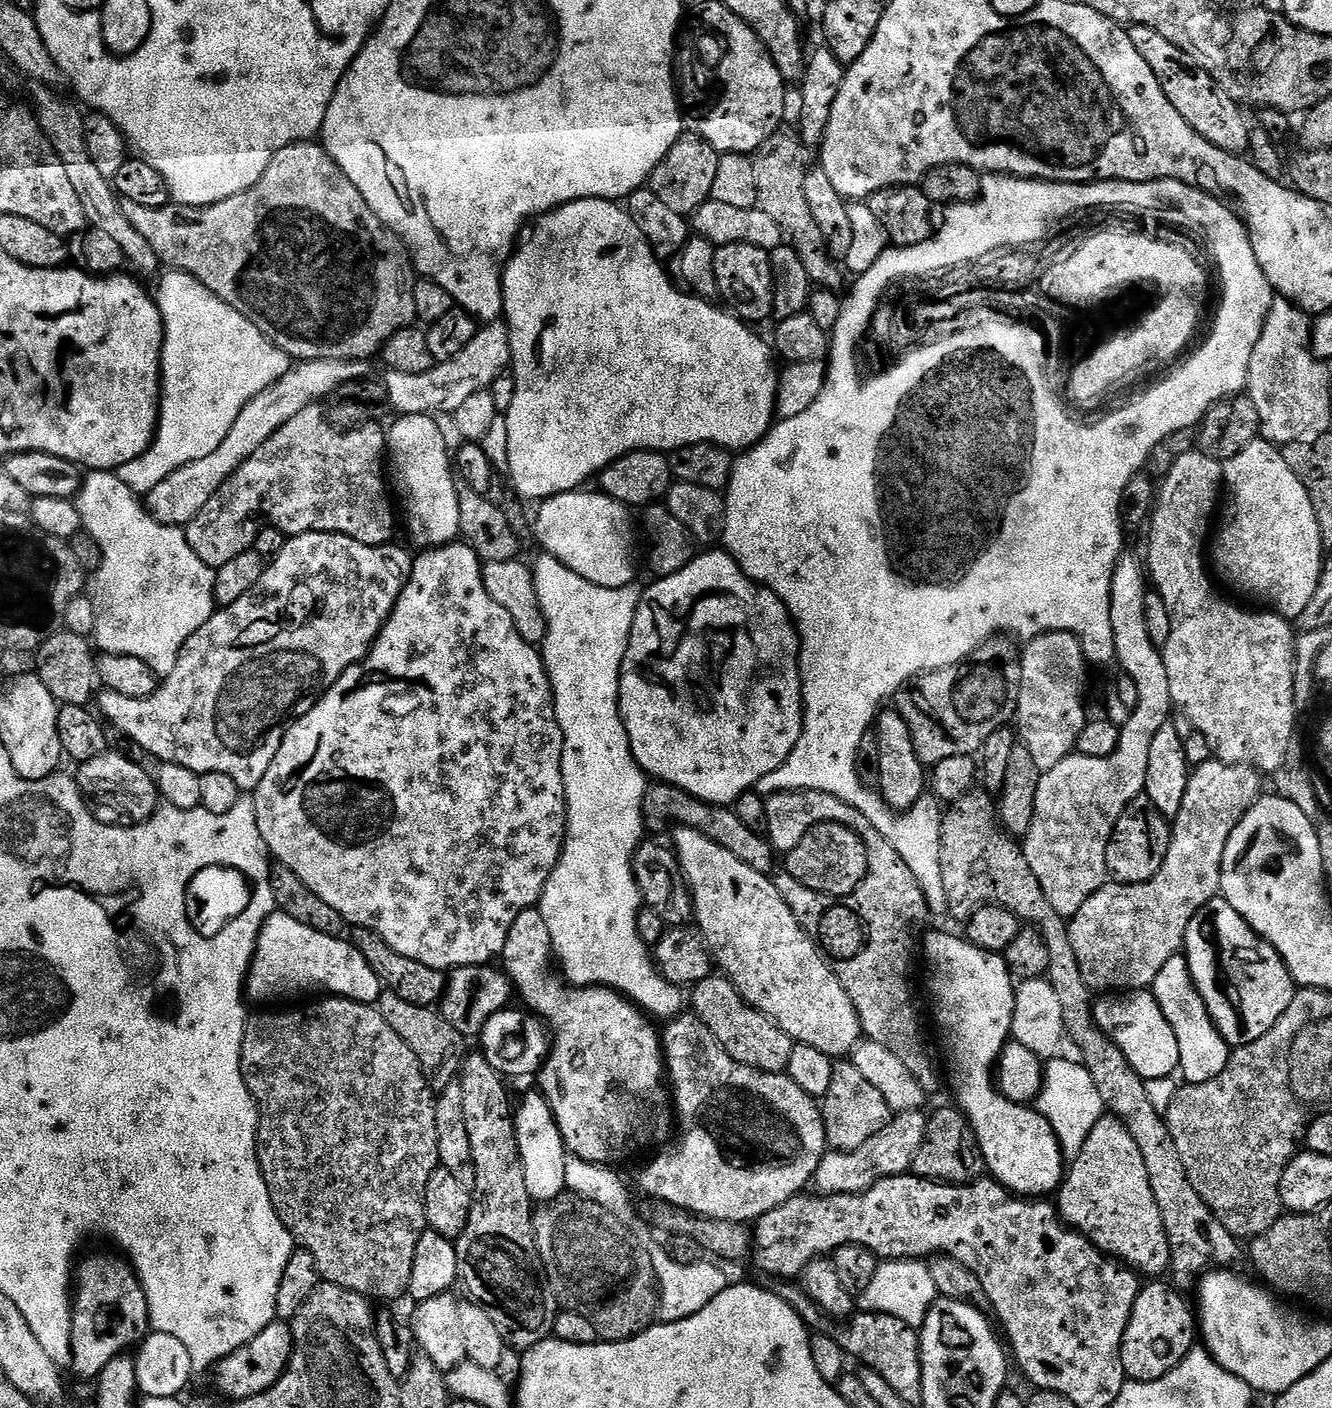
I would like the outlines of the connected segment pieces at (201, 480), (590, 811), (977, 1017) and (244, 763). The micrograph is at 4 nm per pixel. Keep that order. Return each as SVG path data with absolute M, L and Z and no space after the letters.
M306 360L289 367L288 372L278 382L274 382L262 394L258 394L238 414L234 426L230 426L230 434L214 450L214 454L206 454L206 458L198 458L198 462L186 462L182 470L174 470L170 478L158 482L154 490L146 494L146 504L159 519L166 524L186 526L206 507L206 502L218 494L218 490L230 477L262 446L272 437L275 432L294 414L300 414L306 410L306 406L323 401L337 392L343 384L349 384L352 380L362 380L369 375L369 365L362 360Z
M540 554L537 558L534 575L536 593L548 618L548 636L542 645L542 655L564 735L562 774L568 799L568 835L564 837L564 853L550 874L538 907L542 918L546 918L546 926L552 935L552 950L559 967L560 964L564 967L562 976L567 983L578 988L615 988L649 1017L668 1022L685 1011L686 996L680 993L683 992L681 985L672 984L656 967L649 945L640 937L642 897L632 860L646 836L646 773L634 758L627 726L620 716L620 667L628 649L642 592L636 586L603 588L591 584L586 582L586 578L571 572L561 560L547 554Z
M932 932L926 936L922 940L922 956L923 959L924 956L928 959L928 968L932 971L932 977L928 980L928 992L933 1000L932 1016L936 1019L940 1040L948 1051L948 1064L952 1067L952 1088L960 1092L958 1107L976 1131L987 1171L1001 1184L1025 1198L1047 1197L1055 1193L1066 1179L1066 1157L1060 1139L1047 1118L1040 1115L1035 1107L1015 1104L1014 1101L1005 1099L1004 1093L998 1090L998 1080L994 1075L1000 1055L1010 1042L1012 1034L1016 1001L1012 972L1003 955L974 946L963 935Z
M307 532L301 536L293 536L282 546L282 554L271 557L270 563L265 567L262 578L250 590L250 594L242 594L238 602L221 607L212 613L212 616L197 632L190 637L184 648L180 651L178 662L172 672L163 677L162 683L154 694L146 698L134 698L121 692L104 690L99 693L99 711L103 717L111 722L122 732L125 732L136 744L141 744L152 756L157 756L157 761L165 764L181 764L198 773L218 772L230 774L241 790L254 790L266 778L266 770L274 762L278 750L284 741L284 733L295 720L299 720L316 705L316 701L331 688L338 678L350 666L354 666L360 660L368 657L368 651L376 642L376 637L384 628L388 615L394 610L402 590L412 573L413 553L399 548L399 543L390 544L363 544L354 538L344 536L340 532Z

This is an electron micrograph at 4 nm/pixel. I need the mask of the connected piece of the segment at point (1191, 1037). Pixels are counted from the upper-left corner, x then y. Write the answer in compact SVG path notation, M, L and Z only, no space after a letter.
M1181 954L1170 958L1155 979L1152 991L1178 1040L1179 1071L1183 1074L1183 1079L1189 1084L1201 1085L1202 1082L1210 1082L1218 1074L1222 1074L1229 1064L1232 1048L1226 1043L1212 1015L1209 1014L1209 1008L1201 992L1197 990L1193 976L1190 974L1187 957Z

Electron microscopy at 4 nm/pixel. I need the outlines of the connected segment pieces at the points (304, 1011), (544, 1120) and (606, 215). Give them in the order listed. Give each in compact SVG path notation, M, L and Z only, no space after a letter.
M329 995L327 998L320 998L317 1004L308 1004L305 1008L296 1008L293 1012L272 1012L276 1010L260 1010L260 1013L253 1015L248 1022L248 1029L244 1031L244 1041L242 1042L242 1058L244 1059L244 1081L248 1083L248 1088L260 1110L260 1134L258 1137L258 1151L260 1154L260 1165L264 1171L264 1177L268 1183L268 1189L272 1195L272 1201L276 1207L276 1213L284 1220L284 1225L292 1231L293 1237L303 1247L310 1249L316 1259L316 1264L320 1267L320 1275L327 1283L337 1284L343 1288L349 1288L355 1292L369 1298L380 1300L392 1300L395 1296L404 1296L410 1286L410 1278L414 1270L414 1250L418 1250L418 1238L428 1228L428 1219L426 1218L426 1188L432 1175L436 1173L437 1168L441 1167L440 1162L440 1142L438 1140L438 1118L436 1117L436 1105L438 1103L437 1093L431 1084L428 1083L424 1068L420 1065L420 1060L414 1054L414 1050L404 1039L386 1022L386 1018L380 1013L379 1007L371 1004L363 1004L357 1000L347 1000L344 996Z
M538 1090L528 1093L521 1104L517 1105L514 1119L516 1121L516 1139L519 1142L520 1160L526 1174L527 1192L533 1201L540 1204L556 1200L565 1193L566 1160L568 1151L553 1110L543 1093Z
M575 200L553 212L543 213L535 224L532 237L517 247L504 269L504 316L512 342L510 368L513 373L516 371L516 393L506 413L510 434L507 471L512 472L517 490L526 499L543 502L563 492L583 489L591 476L592 479L599 477L627 452L671 454L691 444L718 444L729 450L747 450L767 436L778 416L776 395L782 373L779 367L776 369L776 356L771 346L739 315L723 312L688 292L679 292L672 285L667 270L660 265L663 264L661 257L656 255L656 249L644 235L639 220L627 207L610 200Z

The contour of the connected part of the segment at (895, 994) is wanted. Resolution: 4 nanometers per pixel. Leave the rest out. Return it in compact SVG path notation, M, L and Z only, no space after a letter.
M883 838L875 839L867 841L871 856L868 876L849 896L816 893L787 872L775 877L774 883L782 898L786 898L790 910L794 910L800 919L800 925L808 929L809 936L834 965L836 977L860 1011L867 1039L877 1040L898 1054L925 1091L932 1092L940 1080L924 1041L924 1024L920 1021L916 996L912 993L912 963L916 956L918 960L920 927L930 919L929 906L923 886L898 850Z

